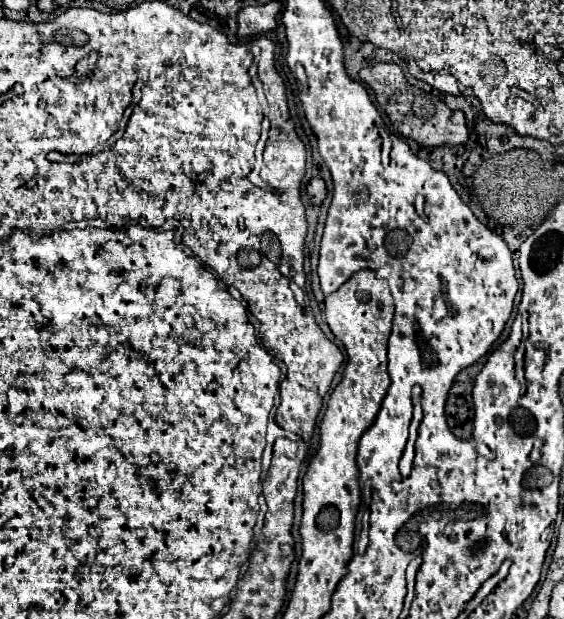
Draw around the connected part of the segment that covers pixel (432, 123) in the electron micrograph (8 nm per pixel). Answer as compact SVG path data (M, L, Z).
M379 63L373 67L365 67L359 71L361 81L365 81L373 91L377 103L387 113L391 125L403 135L411 137L423 147L439 147L439 145L463 145L469 141L469 127L463 111L451 111L441 99L425 95L425 91L407 83L403 71L395 63Z

